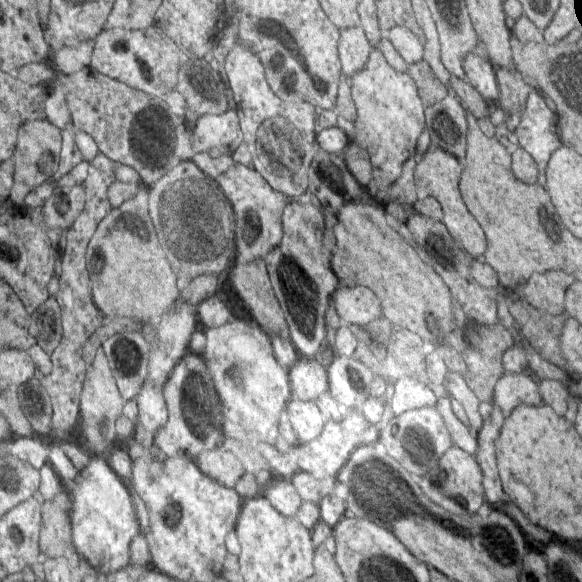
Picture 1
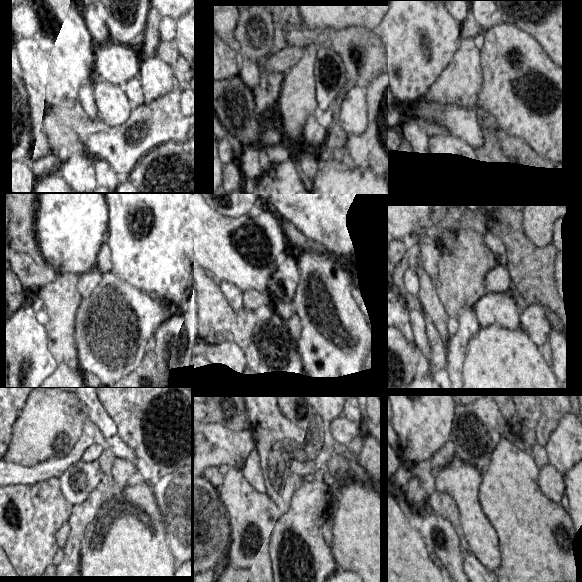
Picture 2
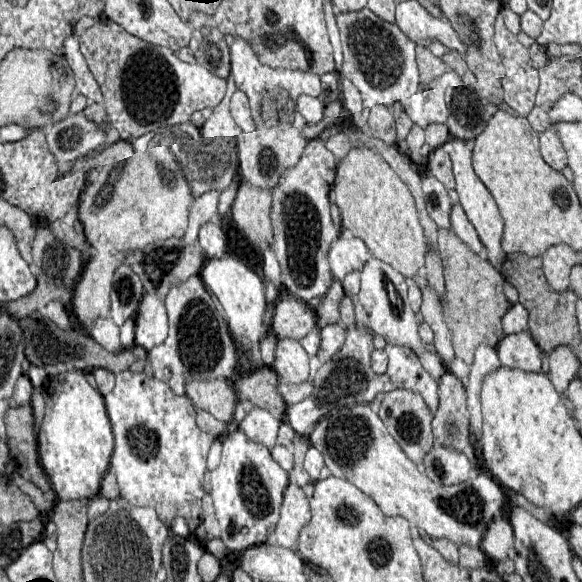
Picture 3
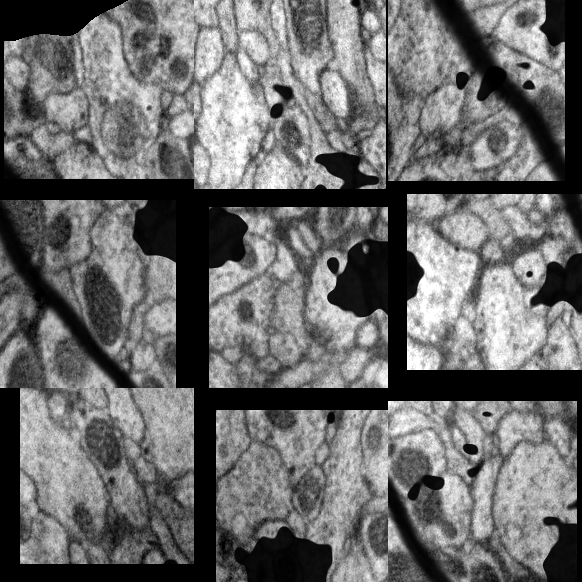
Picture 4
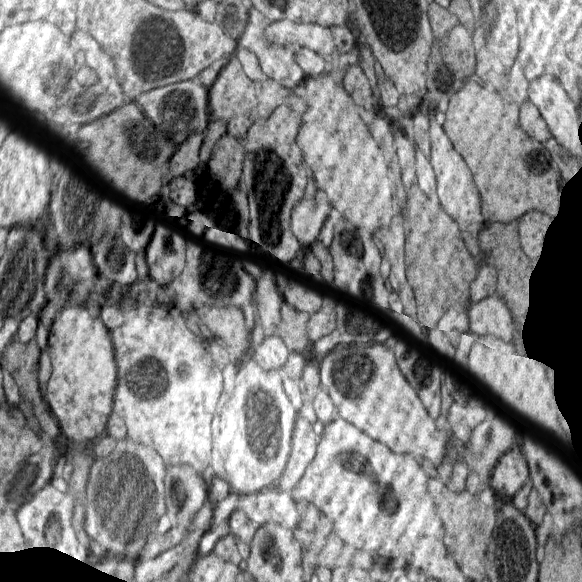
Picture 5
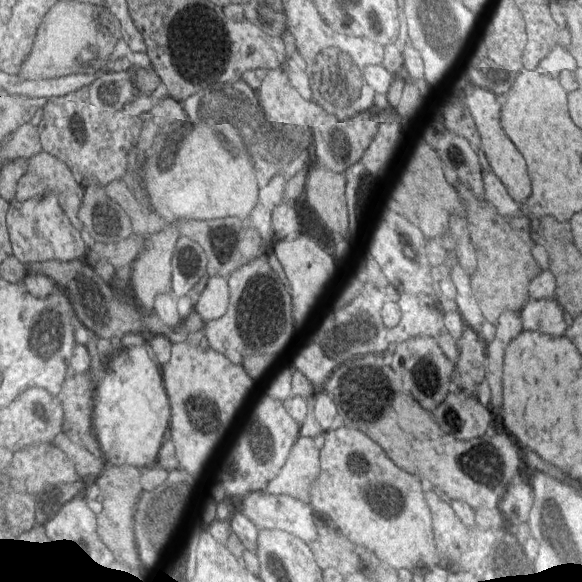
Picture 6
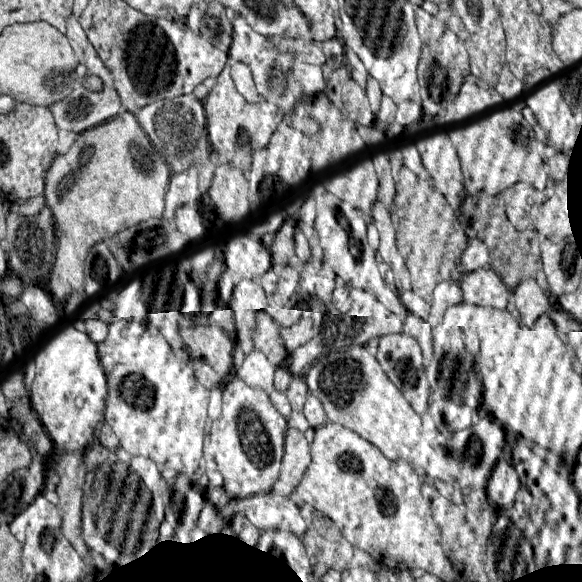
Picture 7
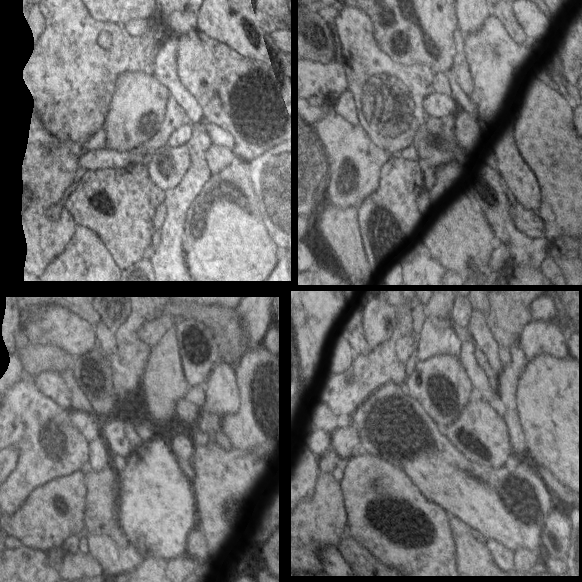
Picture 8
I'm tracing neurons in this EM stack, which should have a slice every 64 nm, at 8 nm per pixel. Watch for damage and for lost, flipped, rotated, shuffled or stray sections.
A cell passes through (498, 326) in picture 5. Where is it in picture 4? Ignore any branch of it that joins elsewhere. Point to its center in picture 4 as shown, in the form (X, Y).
(517, 426)

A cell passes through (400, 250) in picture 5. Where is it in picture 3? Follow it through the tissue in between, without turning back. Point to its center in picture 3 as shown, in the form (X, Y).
(431, 309)

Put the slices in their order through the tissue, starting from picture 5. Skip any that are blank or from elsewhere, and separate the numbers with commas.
5, 7, 3, 6, 2, 8, 1, 4

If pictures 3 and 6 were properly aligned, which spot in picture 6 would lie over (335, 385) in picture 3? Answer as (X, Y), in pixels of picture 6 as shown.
(348, 334)

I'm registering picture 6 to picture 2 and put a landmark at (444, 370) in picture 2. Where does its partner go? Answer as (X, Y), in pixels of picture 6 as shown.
(481, 378)

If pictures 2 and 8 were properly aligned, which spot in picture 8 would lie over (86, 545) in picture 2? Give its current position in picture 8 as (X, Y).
(187, 232)

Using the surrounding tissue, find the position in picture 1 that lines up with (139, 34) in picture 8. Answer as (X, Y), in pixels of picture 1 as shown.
(33, 79)

